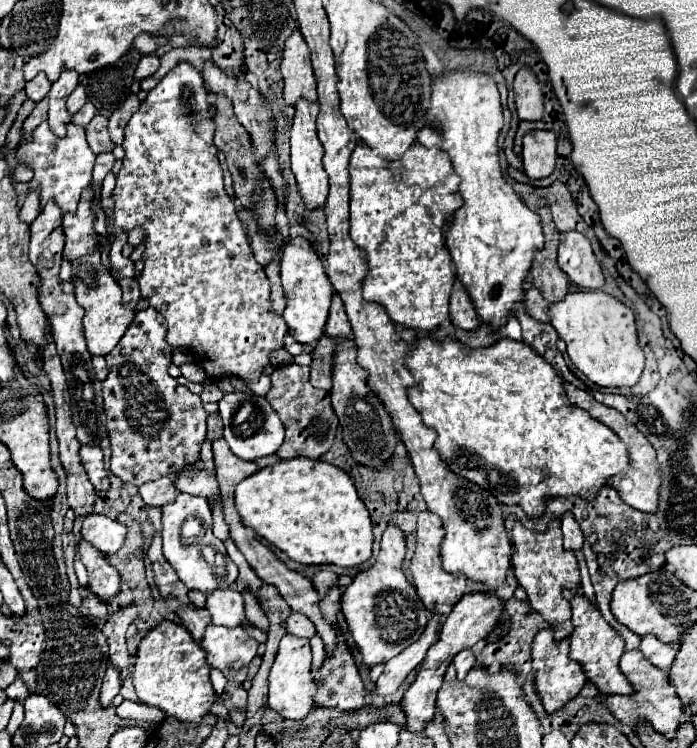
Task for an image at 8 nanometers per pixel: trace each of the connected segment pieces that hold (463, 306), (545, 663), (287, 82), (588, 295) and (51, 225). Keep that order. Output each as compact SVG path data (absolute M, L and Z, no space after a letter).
M458 280L454 282L454 290L450 296L450 320L456 328L462 328L462 330L476 330L480 326L474 304L466 294L464 286L458 284Z
M546 628L544 632L540 632L540 636L536 636L534 644L532 644L532 666L534 666L534 686L536 692L544 704L544 710L548 714L554 714L556 710L560 710L568 700L572 700L586 684L586 676L580 668L580 664L576 660L568 658L570 646L568 646L568 638L562 640L560 644L556 644L554 636L552 636L552 628Z
M296 30L290 36L290 42L284 48L282 60L282 76L284 76L284 100L288 106L296 106L300 98L308 102L316 102L316 78L310 64L310 50Z
M572 292L550 306L550 322L568 346L572 364L602 388L632 388L644 372L644 352L638 346L634 312L604 292Z
M53 200L42 209L30 224L30 262L42 278L58 276L60 260L65 245L65 235L60 230L62 210Z

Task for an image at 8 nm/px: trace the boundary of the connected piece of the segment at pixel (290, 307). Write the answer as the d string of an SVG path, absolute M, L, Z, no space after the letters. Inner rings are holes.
M290 238L282 246L282 260L280 260L280 276L282 276L282 286L284 286L284 296L286 296L286 310L284 310L284 320L288 324L288 330L296 336L298 342L316 346L320 336L324 334L326 322L328 322L328 312L334 296L334 288L328 282L324 274L324 266L316 252L312 250L310 242L304 238Z

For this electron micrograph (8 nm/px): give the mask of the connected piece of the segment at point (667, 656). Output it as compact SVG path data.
M644 636L642 644L640 644L640 652L644 652L644 656L658 666L660 670L670 670L676 658L676 652L680 648L680 642L676 644L662 644L660 640L654 640L654 636Z

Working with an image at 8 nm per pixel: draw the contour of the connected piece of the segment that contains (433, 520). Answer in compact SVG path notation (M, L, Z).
M420 512L418 514L418 544L416 544L416 552L414 552L414 558L412 558L412 574L414 574L414 586L424 602L424 606L430 610L430 612L436 612L436 614L442 614L442 616L448 616L452 612L452 608L456 606L456 602L466 594L466 584L468 584L468 578L466 576L454 576L450 572L446 572L442 568L442 560L440 560L440 542L444 538L444 526L442 526L442 520L432 514L432 512Z

